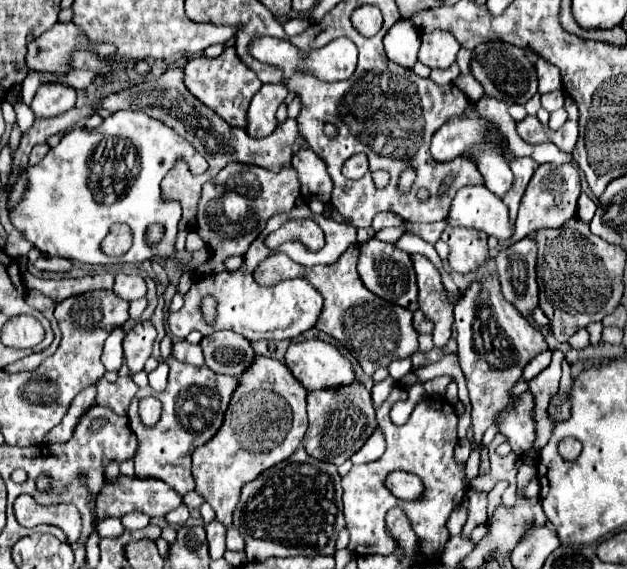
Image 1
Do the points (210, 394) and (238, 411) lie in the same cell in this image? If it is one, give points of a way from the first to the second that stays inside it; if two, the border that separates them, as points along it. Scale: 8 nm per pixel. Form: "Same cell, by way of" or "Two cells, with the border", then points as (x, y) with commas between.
Two cells, with the border (192, 476), (193, 451), (196, 451), (201, 445), (208, 443), (219, 432), (233, 393), (235, 389), (238, 389), (240, 378)

